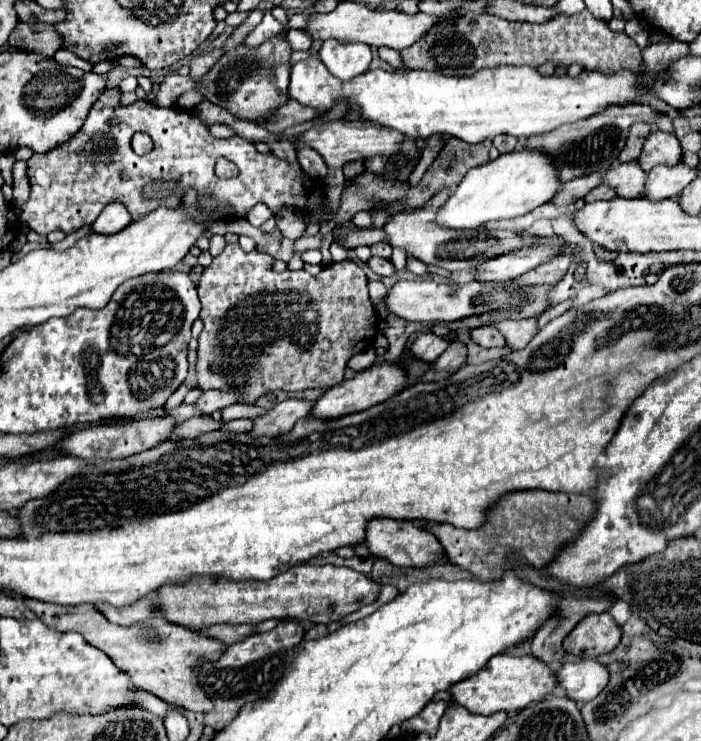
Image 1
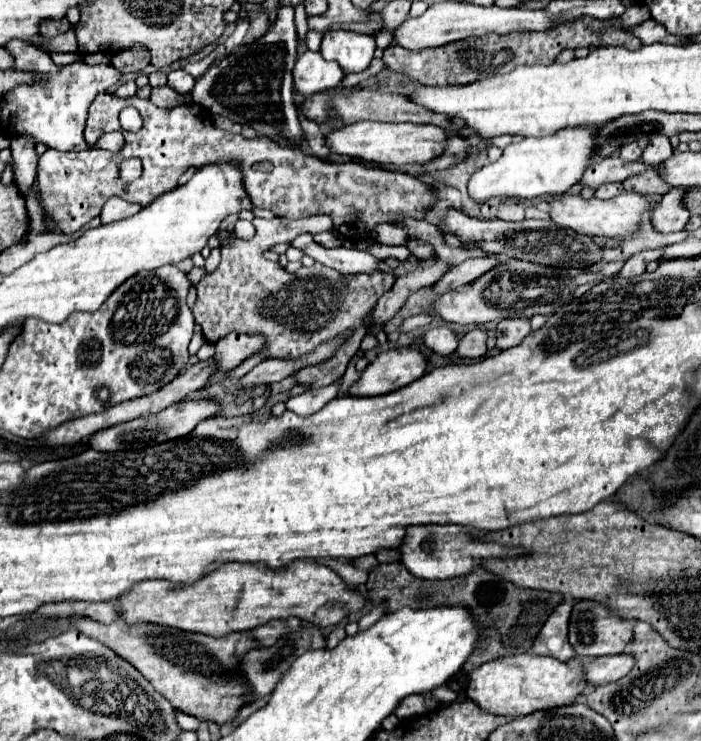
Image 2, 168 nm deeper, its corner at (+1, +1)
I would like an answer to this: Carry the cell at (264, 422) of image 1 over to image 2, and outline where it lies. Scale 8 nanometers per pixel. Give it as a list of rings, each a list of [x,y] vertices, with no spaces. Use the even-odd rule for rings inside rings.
[[[338,381],[326,387],[316,387],[316,389],[308,389],[302,395],[290,397],[286,401],[286,409],[298,413],[298,415],[312,415],[316,411],[320,411],[328,401],[332,401],[334,397],[338,397]]]

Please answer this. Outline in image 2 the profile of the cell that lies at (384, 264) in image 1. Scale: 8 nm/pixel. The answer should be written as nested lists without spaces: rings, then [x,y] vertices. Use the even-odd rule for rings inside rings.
[[[310,233],[298,235],[292,245],[300,251],[304,251],[306,255],[310,255],[314,261],[332,267],[340,273],[370,273],[374,269],[378,269],[378,261],[360,249],[346,249],[346,247],[338,247],[338,249],[326,249],[318,243],[314,243]]]

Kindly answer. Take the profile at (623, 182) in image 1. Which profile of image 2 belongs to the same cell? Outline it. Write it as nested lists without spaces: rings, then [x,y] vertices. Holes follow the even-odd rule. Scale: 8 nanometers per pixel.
[[[648,169],[642,175],[634,175],[628,177],[624,181],[624,189],[626,191],[634,191],[634,193],[642,193],[642,195],[664,195],[670,191],[670,185],[666,185],[660,177],[656,169]]]

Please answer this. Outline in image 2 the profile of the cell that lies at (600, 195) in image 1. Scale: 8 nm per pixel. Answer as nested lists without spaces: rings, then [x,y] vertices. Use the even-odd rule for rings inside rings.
[[[606,183],[606,185],[600,185],[600,187],[596,189],[596,197],[598,197],[598,199],[612,199],[612,197],[620,195],[622,191],[624,191],[622,183]]]

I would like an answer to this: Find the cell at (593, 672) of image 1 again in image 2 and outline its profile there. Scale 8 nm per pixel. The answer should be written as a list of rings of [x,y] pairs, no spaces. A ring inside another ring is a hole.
[[[626,653],[596,657],[592,663],[586,665],[586,681],[590,685],[606,685],[630,673],[632,667],[634,667],[634,657]]]

